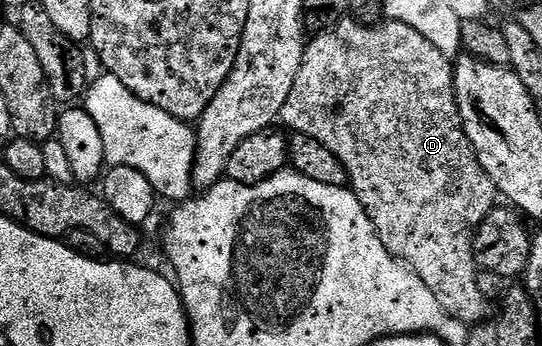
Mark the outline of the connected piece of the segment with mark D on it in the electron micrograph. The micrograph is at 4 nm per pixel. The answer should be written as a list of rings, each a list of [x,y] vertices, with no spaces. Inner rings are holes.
[[[344,18],[337,24],[332,24],[330,28],[318,33],[315,40],[306,45],[303,50],[303,61],[301,70],[297,70],[297,82],[293,82],[293,90],[289,90],[289,98],[285,98],[283,107],[282,123],[287,123],[291,127],[292,133],[300,132],[306,136],[317,138],[321,146],[333,150],[337,158],[341,158],[341,166],[345,166],[349,187],[355,193],[356,198],[361,202],[365,214],[373,222],[375,233],[381,238],[385,250],[393,254],[397,260],[402,260],[407,267],[413,269],[417,278],[429,286],[433,298],[445,306],[445,310],[453,318],[457,318],[463,324],[474,326],[482,324],[489,315],[489,301],[477,290],[475,277],[477,275],[477,265],[475,263],[475,231],[481,226],[481,222],[491,209],[496,207],[497,193],[495,184],[485,174],[473,146],[463,129],[459,104],[455,101],[455,73],[452,61],[433,42],[426,38],[421,38],[413,26],[405,26],[396,20],[387,20],[374,26],[361,24],[354,18]]]

